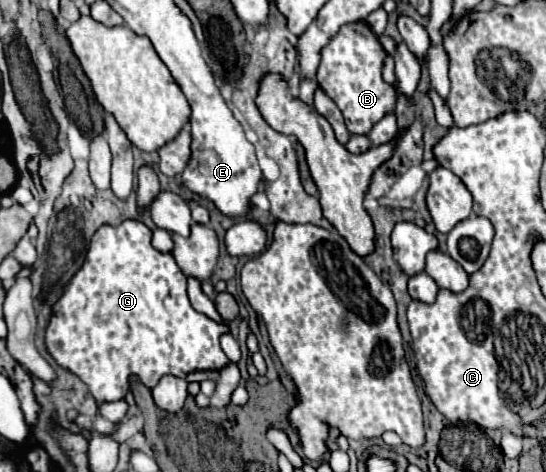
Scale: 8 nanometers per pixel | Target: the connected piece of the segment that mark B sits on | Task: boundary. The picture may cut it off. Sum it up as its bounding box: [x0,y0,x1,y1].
[316,23,396,135]

